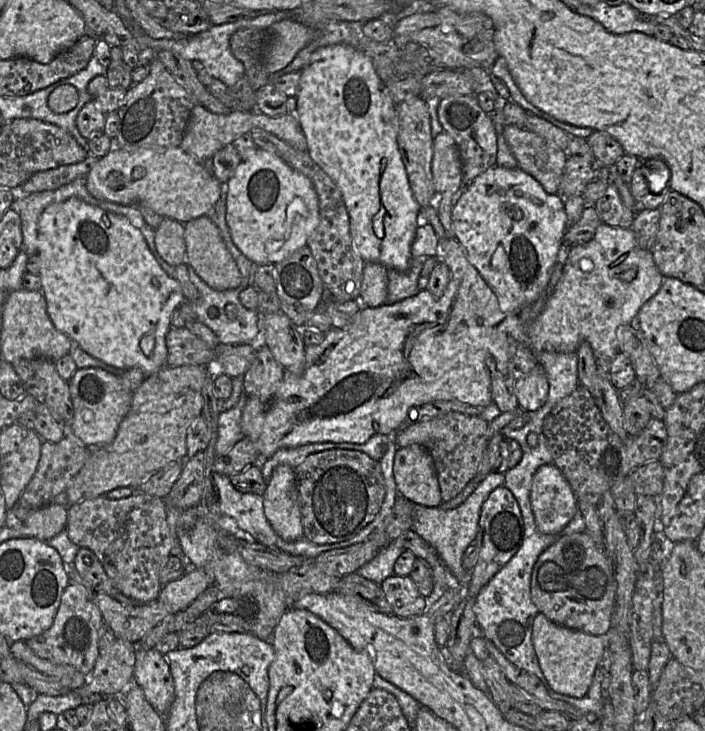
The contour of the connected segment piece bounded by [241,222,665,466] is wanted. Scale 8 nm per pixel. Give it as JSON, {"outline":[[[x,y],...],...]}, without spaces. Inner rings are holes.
{"outline":[[[602,222],[596,228],[594,237],[589,242],[576,244],[570,247],[567,260],[563,266],[562,275],[543,310],[530,324],[523,324],[518,314],[504,312],[501,309],[497,296],[483,280],[478,271],[467,261],[463,247],[454,237],[439,239],[435,258],[437,259],[437,262],[443,261],[450,272],[449,282],[440,298],[435,298],[428,290],[420,290],[416,295],[394,304],[383,304],[374,308],[362,306],[354,316],[351,323],[347,326],[343,328],[332,328],[325,333],[321,343],[305,347],[306,361],[304,371],[300,375],[294,375],[285,371],[281,385],[269,401],[263,402],[256,396],[247,396],[247,402],[242,412],[241,429],[243,435],[249,438],[258,450],[258,461],[254,465],[261,466],[282,448],[294,448],[304,444],[322,442],[349,442],[363,444],[375,434],[394,434],[396,429],[407,417],[410,409],[430,402],[453,401],[484,408],[493,402],[491,393],[491,376],[486,365],[486,358],[487,356],[492,356],[496,360],[497,370],[506,370],[509,368],[509,338],[513,338],[514,340],[526,345],[533,352],[576,352],[579,345],[586,341],[590,344],[593,350],[595,360],[599,367],[599,372],[607,373],[608,375],[609,366],[615,356],[619,353],[618,340],[616,336],[617,328],[621,325],[635,324],[639,310],[657,293],[665,278],[654,263],[651,250],[643,249],[639,246],[636,235],[631,228],[612,227]]]}

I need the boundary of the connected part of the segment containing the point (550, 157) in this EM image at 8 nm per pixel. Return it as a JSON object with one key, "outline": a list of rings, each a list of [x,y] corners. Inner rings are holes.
{"outline":[[[506,125],[503,136],[519,168],[534,177],[548,194],[558,194],[567,152],[524,127]]]}

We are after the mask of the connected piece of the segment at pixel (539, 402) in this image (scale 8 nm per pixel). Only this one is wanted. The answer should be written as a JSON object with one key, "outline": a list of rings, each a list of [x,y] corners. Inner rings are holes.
{"outline":[[[541,368],[527,375],[518,375],[514,383],[518,406],[527,412],[534,412],[545,404],[548,390],[549,383]]]}

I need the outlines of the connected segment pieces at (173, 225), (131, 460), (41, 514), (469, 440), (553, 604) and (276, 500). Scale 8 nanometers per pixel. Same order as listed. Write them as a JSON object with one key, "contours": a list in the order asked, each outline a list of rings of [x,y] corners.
{"contours":[[[[166,219],[155,230],[155,246],[162,259],[176,267],[186,264],[185,224]]],[[[166,365],[156,373],[146,377],[141,386],[133,393],[131,408],[120,423],[114,440],[109,445],[92,449],[83,467],[67,486],[65,492],[69,505],[104,496],[120,487],[131,487],[137,490],[139,485],[156,471],[172,463],[185,461],[187,458],[187,431],[202,413],[202,387],[208,375],[208,366],[169,367]]],[[[49,503],[28,512],[20,523],[20,533],[41,541],[48,541],[66,530],[68,512],[61,504]]],[[[447,413],[414,423],[399,432],[397,448],[417,443],[432,456],[437,472],[442,502],[456,497],[476,475],[487,447],[489,423],[477,415]]],[[[585,531],[561,536],[545,549],[534,564],[530,597],[550,621],[590,635],[605,636],[611,628],[615,580],[604,544],[597,544]]],[[[287,464],[276,466],[262,497],[264,514],[281,539],[294,542],[304,537],[295,469]]]]}

